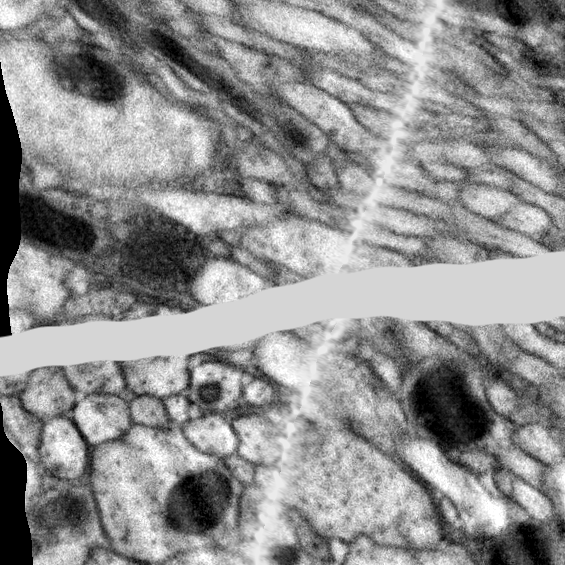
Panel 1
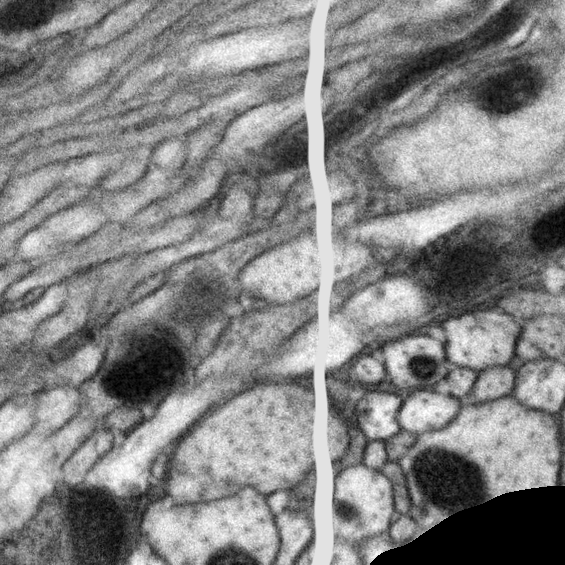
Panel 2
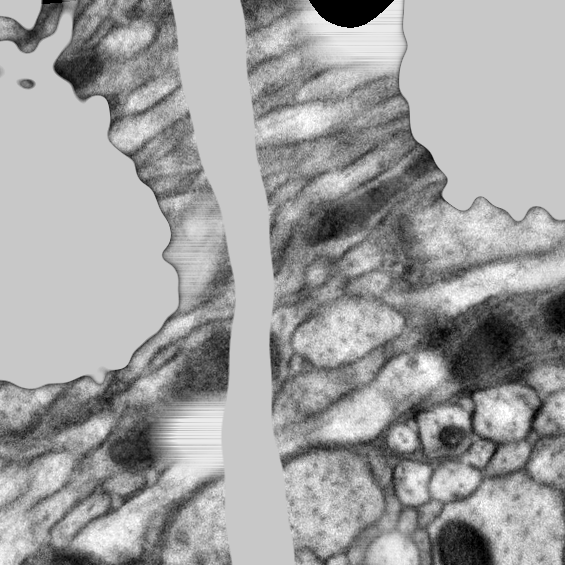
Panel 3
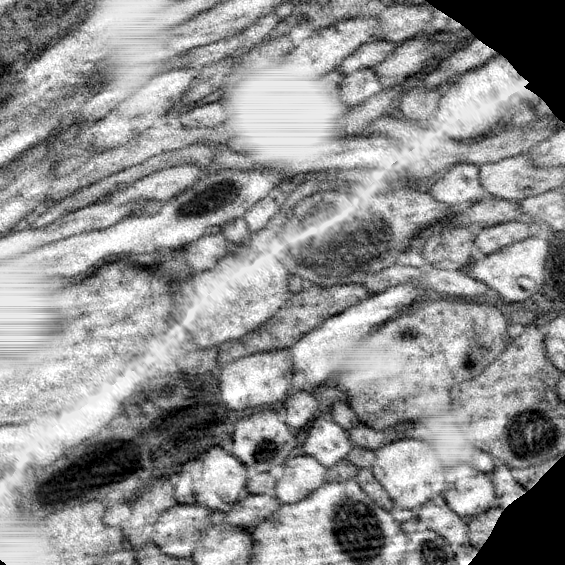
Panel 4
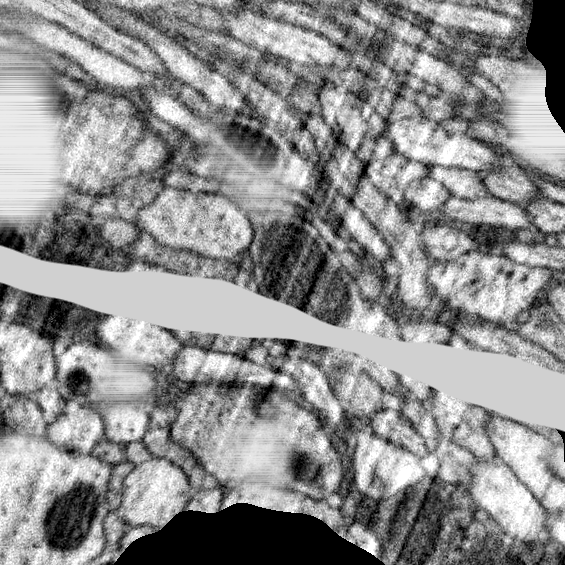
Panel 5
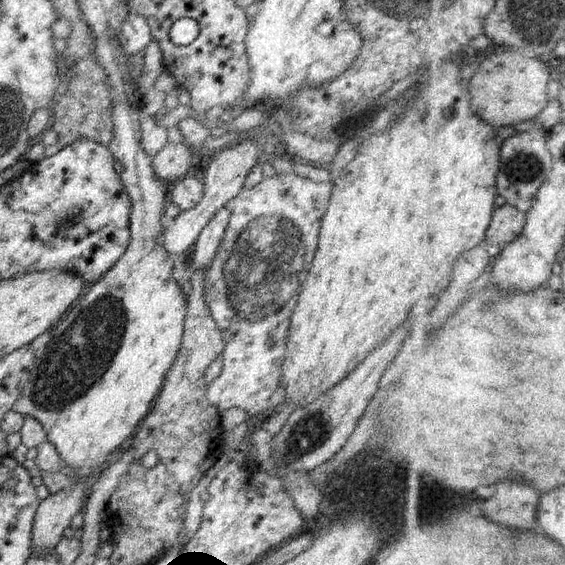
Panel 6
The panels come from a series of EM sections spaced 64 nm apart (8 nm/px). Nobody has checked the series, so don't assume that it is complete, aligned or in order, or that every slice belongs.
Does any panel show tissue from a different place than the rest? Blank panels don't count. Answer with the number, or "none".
6

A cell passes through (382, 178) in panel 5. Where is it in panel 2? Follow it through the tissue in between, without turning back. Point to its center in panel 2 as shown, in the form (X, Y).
(120, 206)

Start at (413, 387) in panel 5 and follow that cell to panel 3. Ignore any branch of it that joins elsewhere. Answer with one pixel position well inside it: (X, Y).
(80, 439)

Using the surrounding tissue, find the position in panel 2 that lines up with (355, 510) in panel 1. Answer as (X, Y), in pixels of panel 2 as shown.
(256, 462)

